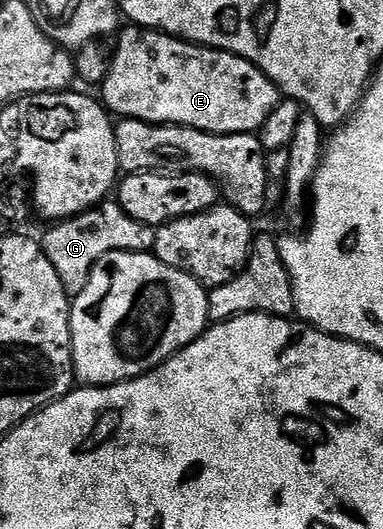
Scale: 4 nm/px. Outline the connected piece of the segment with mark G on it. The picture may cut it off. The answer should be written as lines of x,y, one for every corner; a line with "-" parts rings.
105,200
91,210
84,210
47,228
49,230
42,237
44,254
50,264
54,264
54,272
58,272
58,280
62,280
62,288
69,299
77,298
82,288
86,288
90,272
102,256
123,250
129,250
132,254
147,254
156,244
157,227
142,224
134,220
134,216
126,216
120,203
115,200

